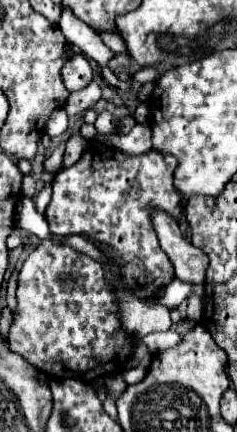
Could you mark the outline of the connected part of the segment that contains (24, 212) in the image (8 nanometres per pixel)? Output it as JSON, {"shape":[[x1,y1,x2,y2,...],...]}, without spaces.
{"shape":[[22,197,20,205,16,209,16,225,38,239,48,239,48,223,44,221,44,215,40,215,34,207,34,201,30,197]]}

